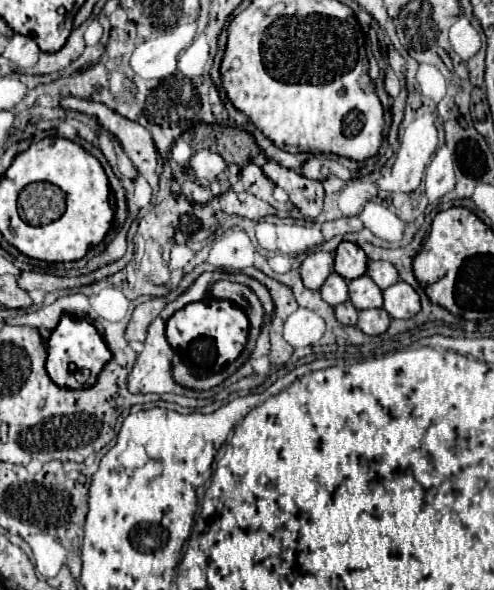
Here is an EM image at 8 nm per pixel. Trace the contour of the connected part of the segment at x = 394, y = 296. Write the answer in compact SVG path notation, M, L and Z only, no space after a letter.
M397 281L395 285L387 287L383 291L383 299L385 299L385 311L393 319L409 319L417 315L421 309L419 293L405 281Z

